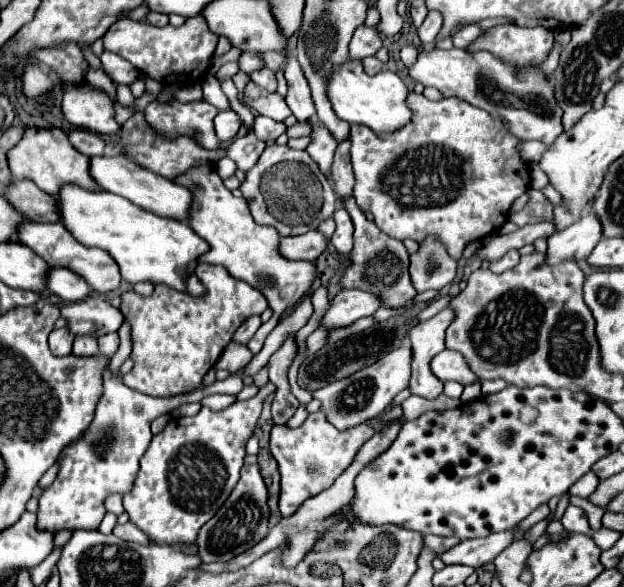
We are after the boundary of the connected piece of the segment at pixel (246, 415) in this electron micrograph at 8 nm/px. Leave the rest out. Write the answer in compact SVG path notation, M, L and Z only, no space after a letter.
M269 381L261 389L261 395L255 395L249 401L235 401L223 411L211 411L203 405L201 411L193 417L179 417L169 421L167 427L153 437L147 453L141 457L141 469L131 491L123 495L123 505L131 521L157 543L195 543L199 529L219 511L219 507L231 495L231 489L237 485L245 457L245 443L253 435L263 399L275 393L275 389L277 387Z

